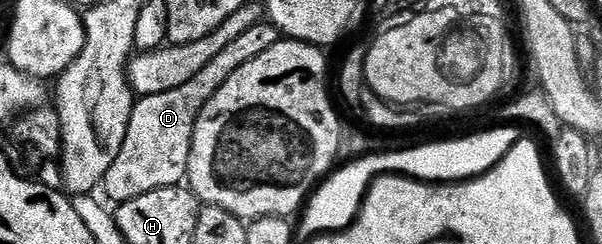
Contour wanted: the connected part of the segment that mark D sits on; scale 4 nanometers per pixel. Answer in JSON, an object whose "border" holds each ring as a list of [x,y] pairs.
{"border":[[[270,21],[258,23],[217,53],[217,57],[213,57],[205,69],[199,70],[197,77],[185,81],[185,85],[169,89],[169,93],[142,96],[129,117],[129,129],[121,153],[117,153],[117,161],[113,161],[101,184],[101,191],[112,199],[112,204],[153,193],[153,189],[180,186],[187,177],[193,129],[207,102],[215,96],[217,89],[221,89],[221,85],[225,85],[225,81],[229,81],[229,77],[233,77],[233,73],[237,73],[237,69],[241,69],[241,65],[249,65],[253,57],[261,57],[265,49],[273,49],[273,45],[280,41],[279,30]]]}

